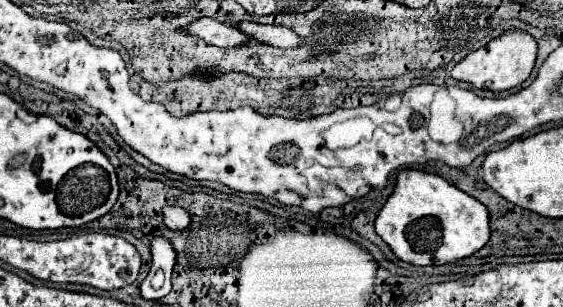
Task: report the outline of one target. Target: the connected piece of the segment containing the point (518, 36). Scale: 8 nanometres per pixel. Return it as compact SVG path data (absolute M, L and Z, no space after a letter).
M511 30L511 32L503 34L503 38L497 38L491 44L487 44L483 50L471 52L467 58L463 58L459 64L455 64L455 68L449 74L451 74L451 78L469 82L475 88L503 92L503 90L521 86L529 78L529 74L535 66L535 56L537 56L537 42L527 32Z

